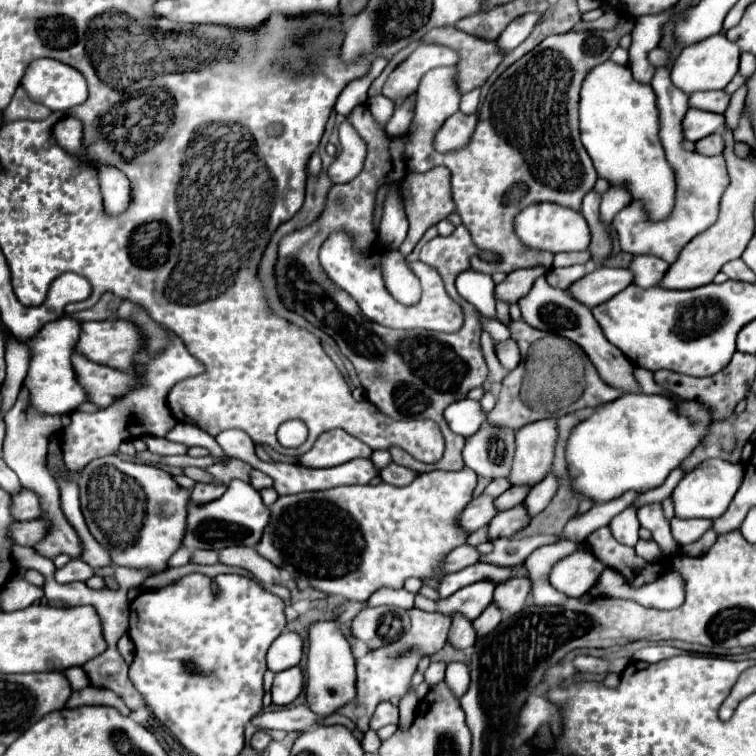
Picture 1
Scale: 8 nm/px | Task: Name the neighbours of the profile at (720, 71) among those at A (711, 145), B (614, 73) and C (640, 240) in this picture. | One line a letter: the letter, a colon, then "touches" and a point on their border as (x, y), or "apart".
A: apart
B: apart
C: touches (676, 85)

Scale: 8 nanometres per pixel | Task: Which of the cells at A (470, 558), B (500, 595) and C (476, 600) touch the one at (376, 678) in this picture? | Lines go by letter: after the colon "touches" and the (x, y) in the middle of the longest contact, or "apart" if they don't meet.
A: apart
B: apart
C: touches (431, 611)

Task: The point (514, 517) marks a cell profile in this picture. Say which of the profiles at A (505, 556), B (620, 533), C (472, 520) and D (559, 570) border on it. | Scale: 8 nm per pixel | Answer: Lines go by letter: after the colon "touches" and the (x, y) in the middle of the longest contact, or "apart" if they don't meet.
A: touches (501, 536)
B: apart
C: touches (493, 518)
D: apart

